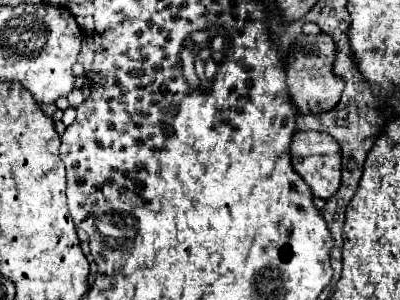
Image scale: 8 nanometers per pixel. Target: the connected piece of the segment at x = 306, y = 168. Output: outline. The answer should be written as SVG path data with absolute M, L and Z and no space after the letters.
M295 132L291 142L291 164L317 198L331 198L341 182L341 148L327 132Z

